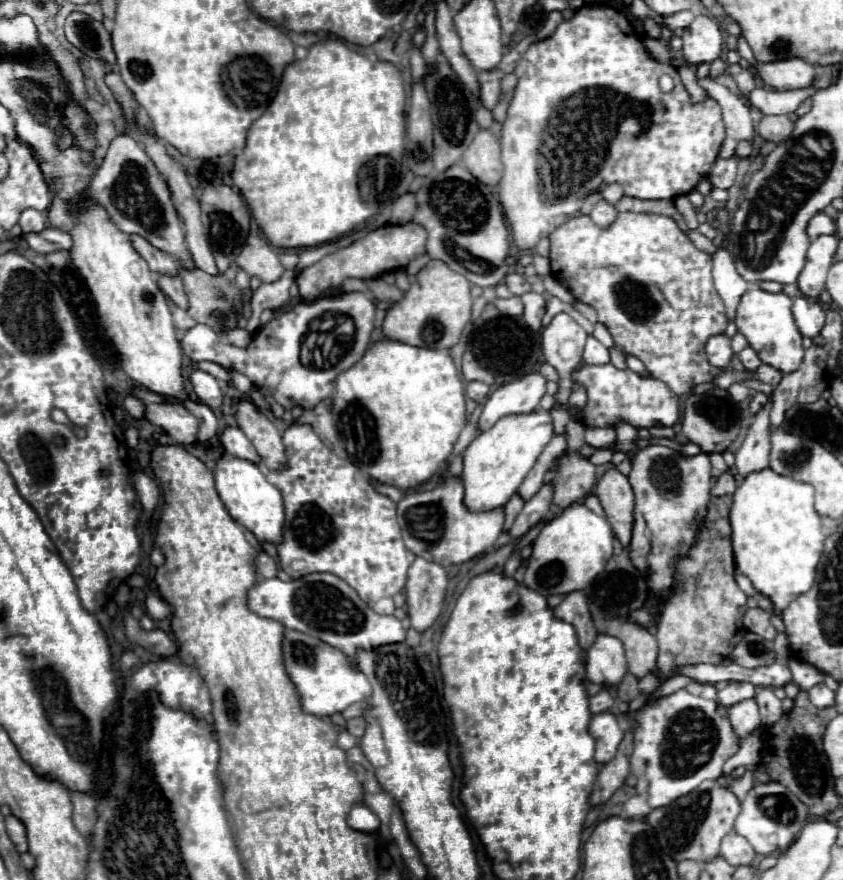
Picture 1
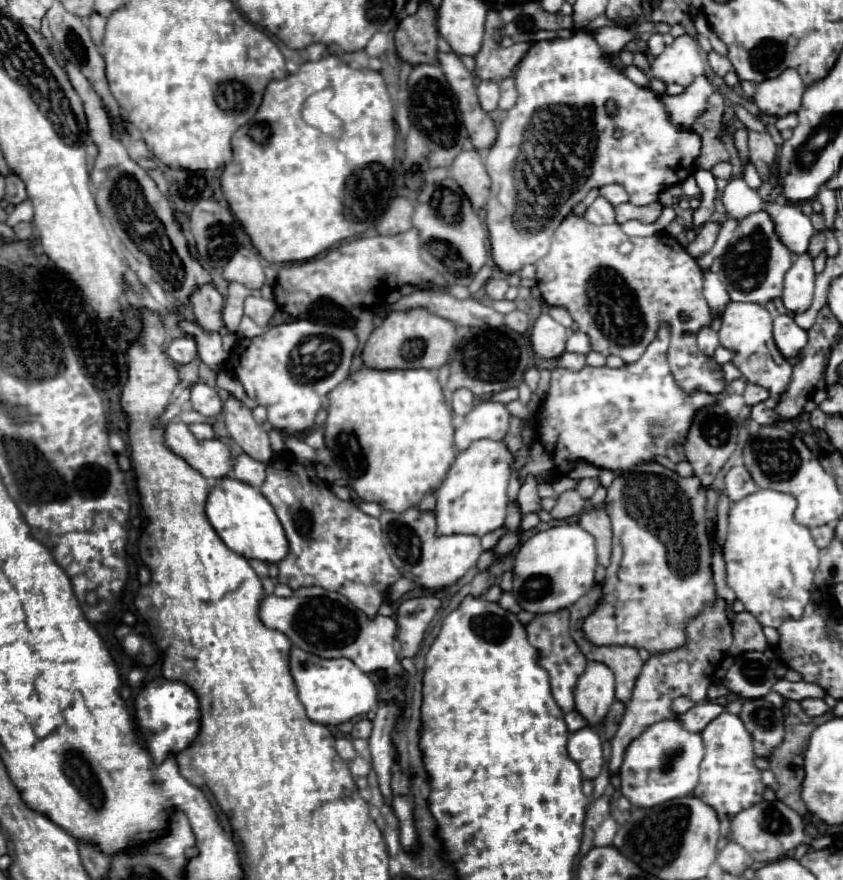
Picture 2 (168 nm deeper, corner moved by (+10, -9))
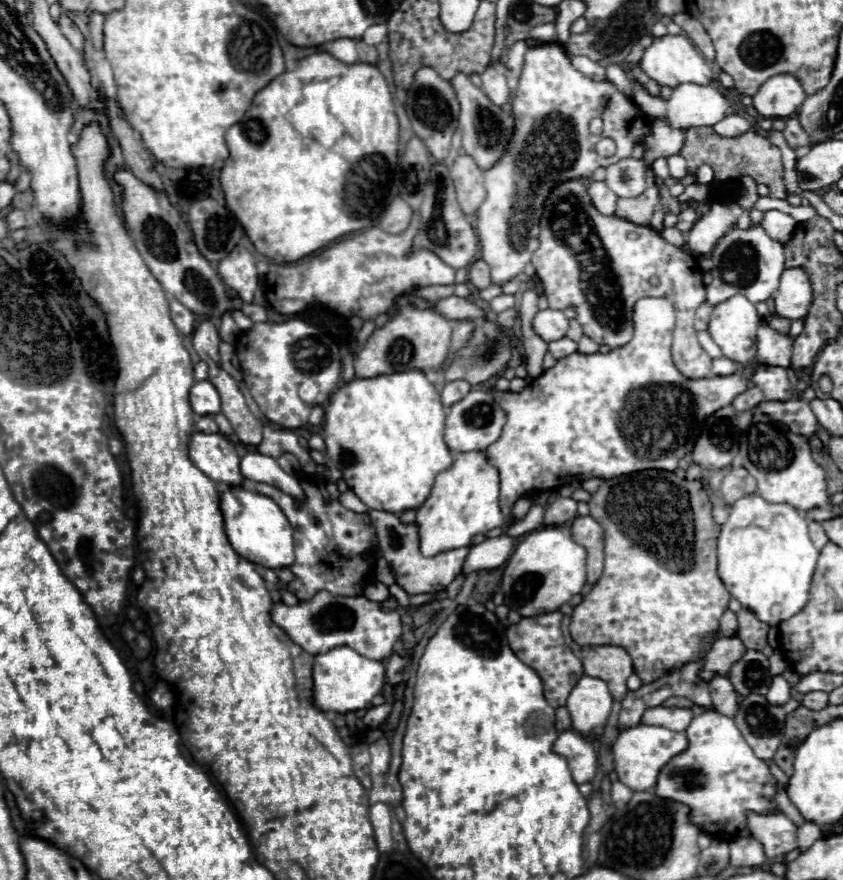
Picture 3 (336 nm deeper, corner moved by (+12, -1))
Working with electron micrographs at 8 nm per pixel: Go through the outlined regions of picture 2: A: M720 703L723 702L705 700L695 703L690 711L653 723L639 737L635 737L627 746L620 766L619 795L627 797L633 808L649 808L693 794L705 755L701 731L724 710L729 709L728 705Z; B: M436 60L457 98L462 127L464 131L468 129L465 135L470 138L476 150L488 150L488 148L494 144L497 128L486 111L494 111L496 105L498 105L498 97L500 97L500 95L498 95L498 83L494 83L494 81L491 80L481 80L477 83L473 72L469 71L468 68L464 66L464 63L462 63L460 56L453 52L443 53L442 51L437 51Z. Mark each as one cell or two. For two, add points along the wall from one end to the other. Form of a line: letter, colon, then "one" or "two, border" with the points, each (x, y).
A: two, border (674, 716), (690, 731), (700, 732)
B: two, border (476, 82), (476, 96), (479, 105), (485, 111)

